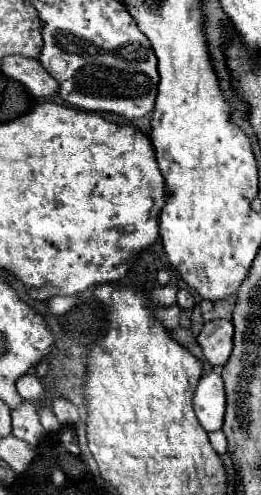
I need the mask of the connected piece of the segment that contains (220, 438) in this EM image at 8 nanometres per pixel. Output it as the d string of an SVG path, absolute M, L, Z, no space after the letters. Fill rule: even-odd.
M219 430L219 432L209 432L209 440L211 440L211 446L215 448L217 454L229 454L227 452L227 436Z

